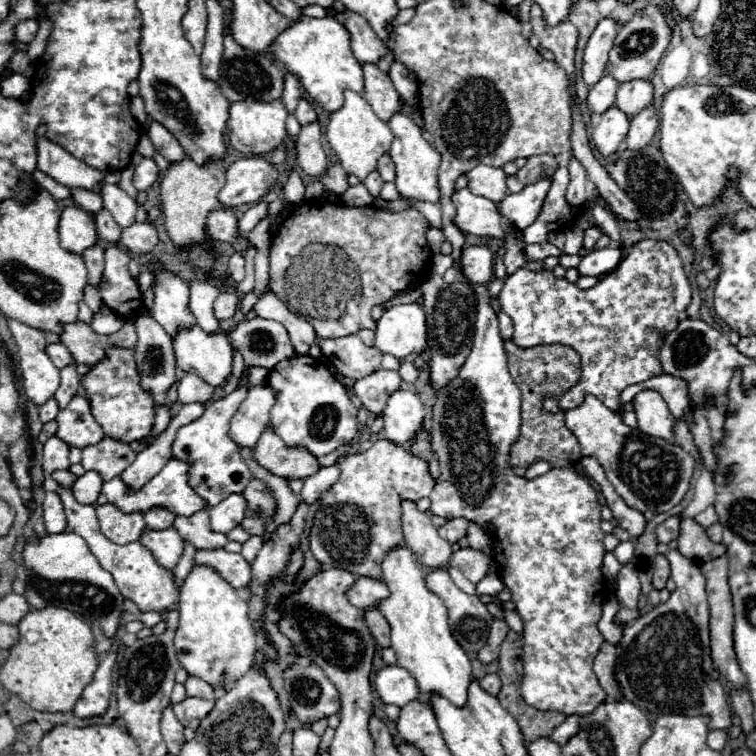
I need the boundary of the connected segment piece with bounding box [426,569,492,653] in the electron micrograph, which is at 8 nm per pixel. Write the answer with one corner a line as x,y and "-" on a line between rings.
436,569
432,571
428,577
426,577
426,585
428,589
438,595
444,605
448,607
448,623
450,623
450,629
452,629
452,635
454,639
458,641
458,645
466,651
466,653
476,653
484,647
486,639
488,639
488,631
490,631
490,623
492,623
492,617
488,615
486,611
486,605
480,601
478,595
466,595
464,591
460,591
454,581
450,579
448,571
446,569

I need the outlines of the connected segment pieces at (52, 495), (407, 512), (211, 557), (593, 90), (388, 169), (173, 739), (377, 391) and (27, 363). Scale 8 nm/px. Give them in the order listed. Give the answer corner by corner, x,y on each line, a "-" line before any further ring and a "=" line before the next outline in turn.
58,491
46,493
46,499
44,499
44,523
46,523
48,533
62,533
66,529
64,505
60,501
=
404,501
404,509
402,509
402,527
404,527
404,543
406,547
416,555
418,563
426,565
426,567
448,567
450,559
452,559
452,547
448,541
444,541
440,535
438,535
438,529
430,523
428,515
420,513
416,509
416,503
410,503
410,501
=
224,549
196,551
194,561
202,565
212,565
234,589
246,589
252,579
250,563
238,553
228,553
=
604,75
596,85
590,87
588,93
588,107
592,113
604,113
606,109
610,109
616,101
616,91
618,91
618,81
612,75
=
384,155
380,161
378,161
378,171
380,171
380,177
384,181
394,181
396,179
396,165
392,161
392,157
=
166,707
166,711
162,713
160,727
162,727
162,737
164,737
166,745
168,745
168,753
178,755
182,745
186,743
186,739
184,739
184,727
180,725
180,721
176,719
176,715
174,715
174,711
170,707
=
378,369
376,373
360,379
354,383
352,391
362,399
362,405
374,413
380,415
388,403
388,397
398,391
402,385
402,379
398,371
386,371
=
8,321
10,331
20,347
20,369
26,397
42,405
52,397
60,385
60,371
50,361
46,347
48,341
40,329
28,327
20,321

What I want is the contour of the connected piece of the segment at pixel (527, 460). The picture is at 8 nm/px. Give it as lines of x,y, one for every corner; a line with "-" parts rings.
512,341
504,343
508,353
508,367
512,379
522,391
522,427
520,439
512,445
510,461
514,467
528,467
536,461
550,461
554,467
572,467
580,461
580,443
574,433
566,427
564,411
548,413
542,409
546,395
560,399
568,389
580,381
582,365
580,355
568,345
536,345
530,349
518,347

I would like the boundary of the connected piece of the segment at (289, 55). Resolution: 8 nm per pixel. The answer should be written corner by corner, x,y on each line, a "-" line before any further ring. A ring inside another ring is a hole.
302,17
294,25
290,25
276,43
272,45
274,55
278,61
286,65
288,71
298,75
302,87
308,91
310,99
324,107
324,111
334,113
344,105
344,91
364,93
364,73
362,65
356,61
352,47
350,47
350,33
348,29
332,17
312,19

